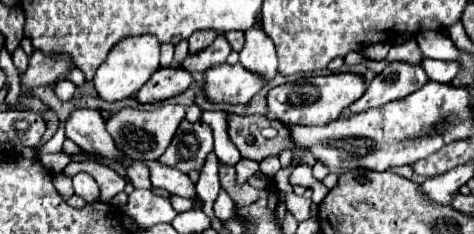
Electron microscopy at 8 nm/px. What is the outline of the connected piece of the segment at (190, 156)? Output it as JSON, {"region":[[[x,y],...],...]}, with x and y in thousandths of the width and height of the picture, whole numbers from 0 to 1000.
{"region":[[[390,504],[378,530],[378,556],[369,564],[369,590],[361,598],[357,632],[335,684],[395,744],[399,726],[424,726],[432,667],[445,641],[449,556],[432,521],[399,521]]]}

